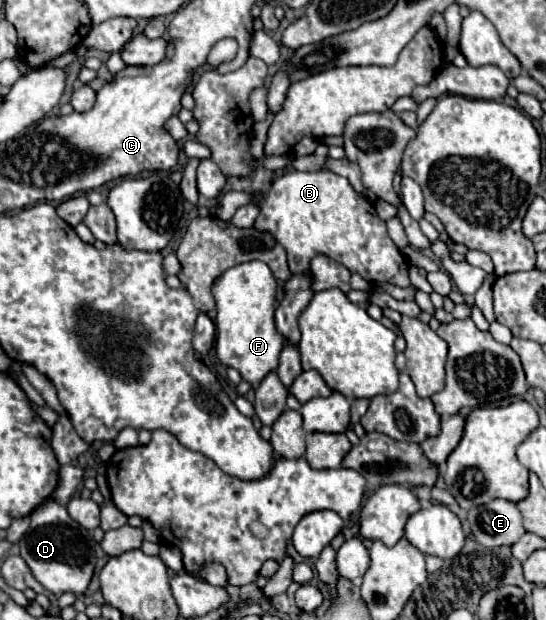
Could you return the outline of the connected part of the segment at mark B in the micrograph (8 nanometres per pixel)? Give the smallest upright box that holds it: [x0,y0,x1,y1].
[255,170,411,288]

